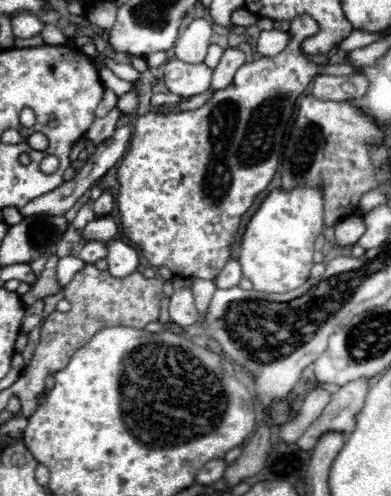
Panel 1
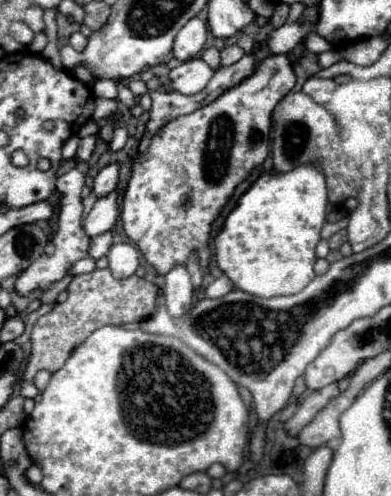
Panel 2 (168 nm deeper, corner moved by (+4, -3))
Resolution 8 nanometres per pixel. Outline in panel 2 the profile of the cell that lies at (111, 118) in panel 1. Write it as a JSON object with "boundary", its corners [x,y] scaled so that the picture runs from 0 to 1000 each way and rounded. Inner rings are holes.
{"boundary":[[[230,270],[220,278],[205,282],[205,294],[199,294],[199,306],[194,306],[194,319],[199,323],[230,323],[240,298],[246,298],[246,286],[251,286],[251,274],[246,270]]]}

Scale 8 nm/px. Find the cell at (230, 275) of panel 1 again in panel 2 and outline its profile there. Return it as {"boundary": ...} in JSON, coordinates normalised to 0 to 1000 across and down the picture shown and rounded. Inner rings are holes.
{"boundary":[[[568,552],[568,556],[558,556],[552,565],[542,565],[542,569],[527,577],[522,593],[527,593],[532,601],[563,601],[563,597],[578,597],[593,581],[598,581],[593,565],[583,565],[583,556]]]}

